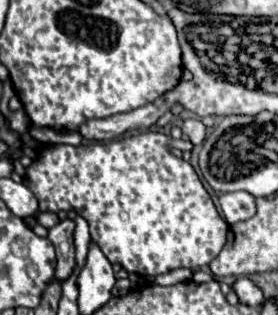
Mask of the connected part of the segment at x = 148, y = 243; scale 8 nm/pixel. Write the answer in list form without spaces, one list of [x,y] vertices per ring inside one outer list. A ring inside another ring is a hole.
[[[150,131],[150,133],[142,133],[142,135],[128,135],[128,137],[120,137],[120,139],[112,139],[108,143],[90,143],[90,145],[80,145],[80,147],[72,147],[72,145],[52,145],[52,147],[44,147],[40,149],[38,153],[38,159],[28,167],[28,187],[34,191],[34,195],[38,197],[38,205],[40,205],[40,211],[54,211],[58,213],[60,209],[62,211],[70,211],[70,209],[76,209],[78,215],[82,215],[88,225],[90,225],[90,237],[94,243],[100,245],[102,253],[108,257],[110,263],[118,263],[122,265],[128,273],[138,273],[142,277],[148,277],[148,275],[162,275],[162,273],[168,273],[172,269],[178,269],[178,267],[188,267],[188,269],[198,269],[202,265],[208,265],[218,253],[220,249],[224,247],[226,243],[226,231],[228,231],[228,225],[224,223],[224,219],[218,215],[208,191],[204,189],[202,181],[198,179],[196,171],[192,169],[190,163],[186,163],[184,159],[178,159],[174,157],[170,151],[168,151],[168,141],[172,141],[172,137],[166,137],[162,133],[156,133],[156,131]],[[196,227],[216,227],[216,229],[210,229],[214,231],[214,235],[204,235],[200,233],[200,229]]]

